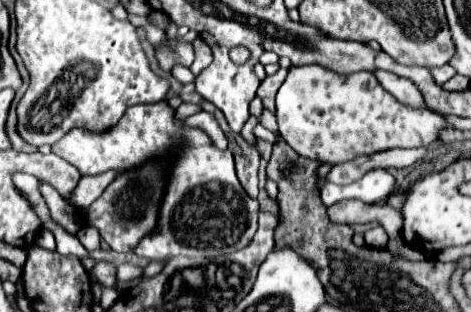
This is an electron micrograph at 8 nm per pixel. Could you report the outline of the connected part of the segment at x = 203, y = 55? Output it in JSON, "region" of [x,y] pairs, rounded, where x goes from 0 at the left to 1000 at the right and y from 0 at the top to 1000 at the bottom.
{"region":[[[418,122],[410,135],[410,154],[414,154],[414,199],[406,205],[406,231],[418,244],[431,224],[431,212],[444,212],[452,199],[452,173],[448,173],[444,147],[435,135],[427,135],[427,122]]]}

